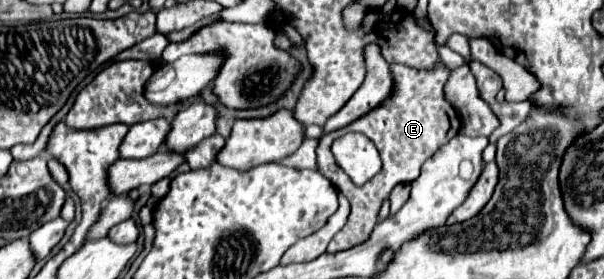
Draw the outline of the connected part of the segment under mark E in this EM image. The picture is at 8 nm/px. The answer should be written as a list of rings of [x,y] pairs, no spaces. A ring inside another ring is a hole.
[[[437,61],[431,69],[415,69],[415,67],[407,67],[401,63],[393,63],[389,67],[391,75],[393,75],[391,95],[379,107],[369,111],[367,115],[355,119],[353,123],[349,123],[347,127],[343,127],[339,131],[325,133],[325,137],[319,139],[319,149],[317,149],[319,171],[351,203],[351,215],[349,215],[345,227],[331,239],[327,253],[351,249],[351,247],[367,241],[373,227],[377,225],[379,207],[381,207],[383,199],[389,197],[391,189],[399,183],[415,181],[421,173],[421,165],[429,157],[433,157],[445,143],[449,143],[449,131],[451,131],[451,135],[459,133],[461,123],[453,111],[451,111],[451,119],[449,119],[449,101],[445,99],[445,83],[451,75],[451,69],[443,61]],[[351,131],[359,131],[359,133],[367,135],[375,143],[377,151],[381,153],[381,161],[383,161],[381,171],[373,179],[369,179],[369,183],[365,183],[363,187],[357,187],[349,179],[349,175],[345,175],[345,171],[337,165],[337,161],[331,153],[333,141]]]

